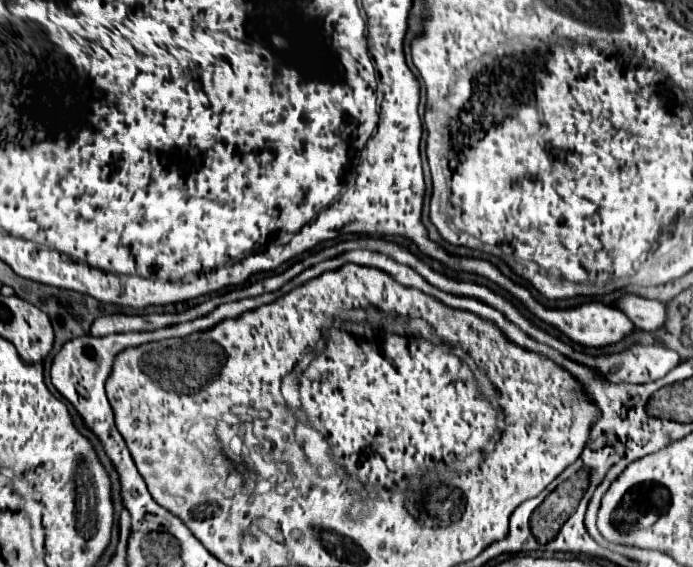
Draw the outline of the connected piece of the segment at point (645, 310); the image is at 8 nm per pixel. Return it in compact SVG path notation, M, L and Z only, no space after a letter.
M622 296L618 302L618 308L624 310L624 314L634 322L636 328L646 332L656 332L658 328L664 328L666 322L666 304L658 300L646 300L640 296Z

